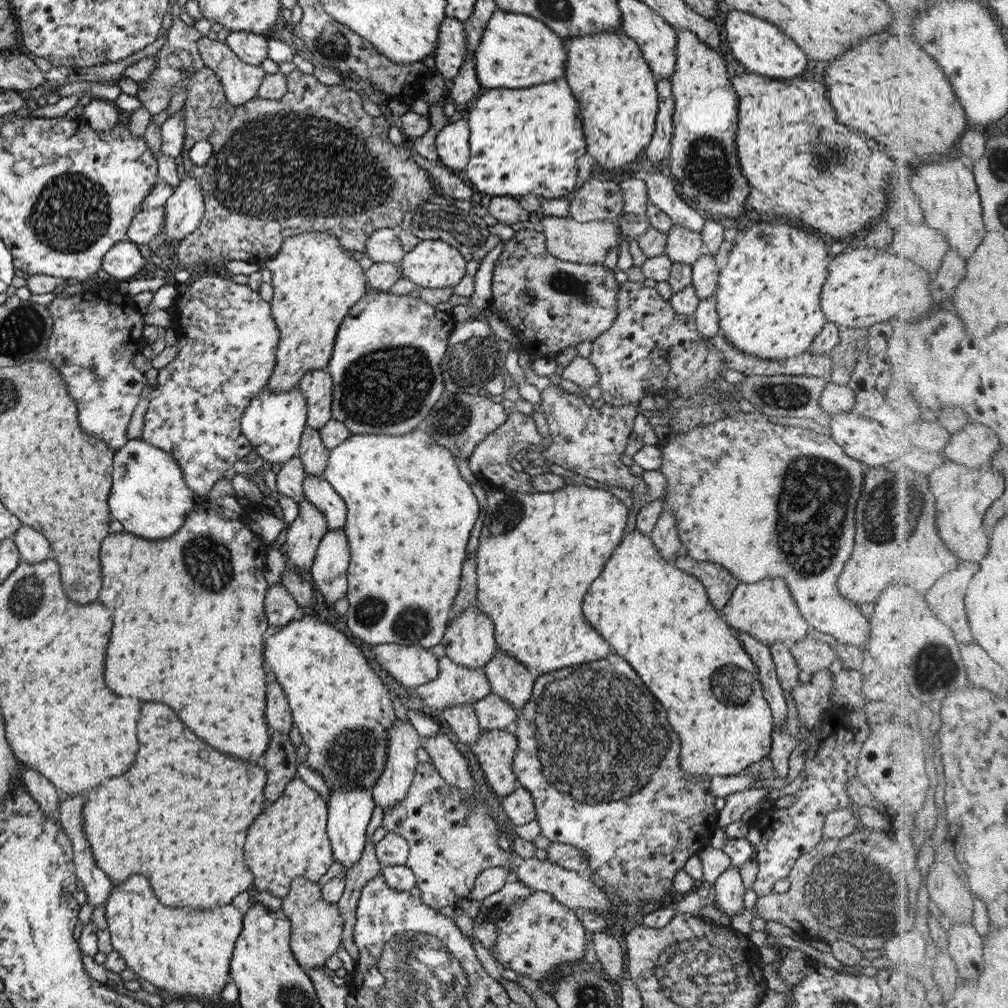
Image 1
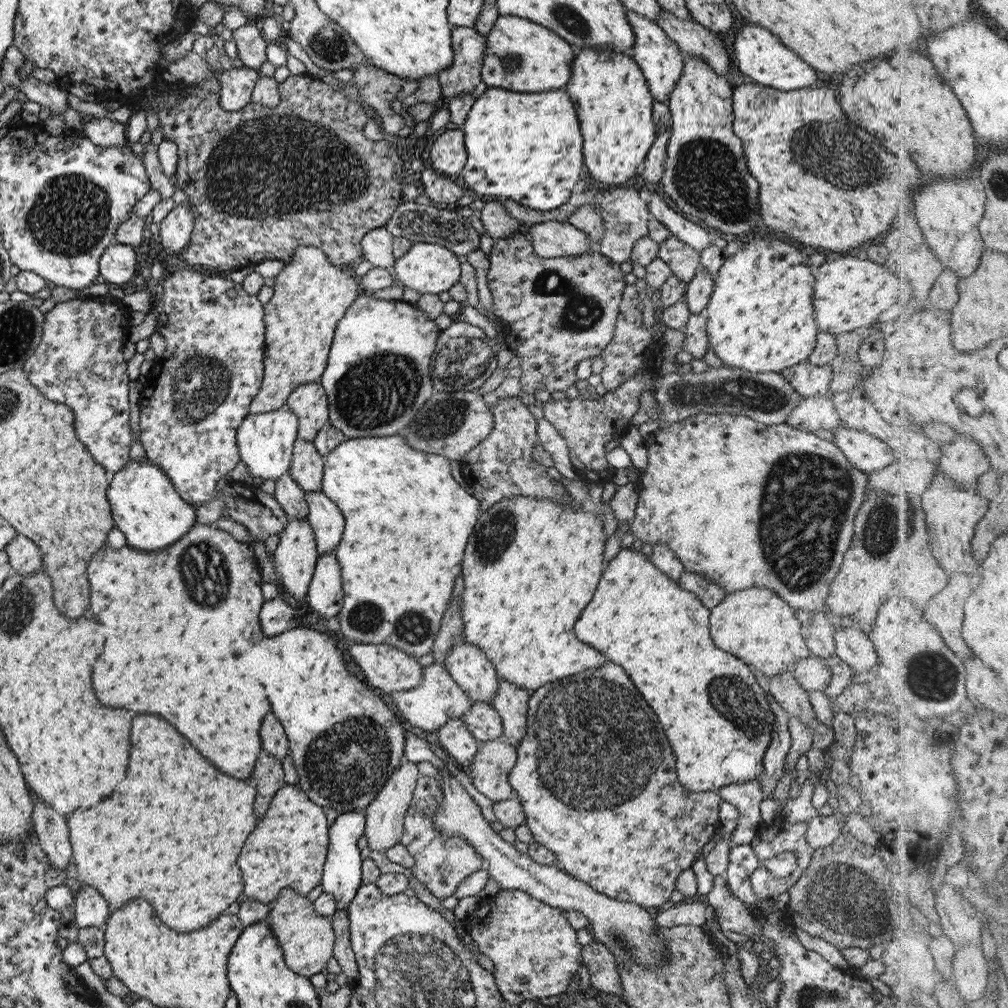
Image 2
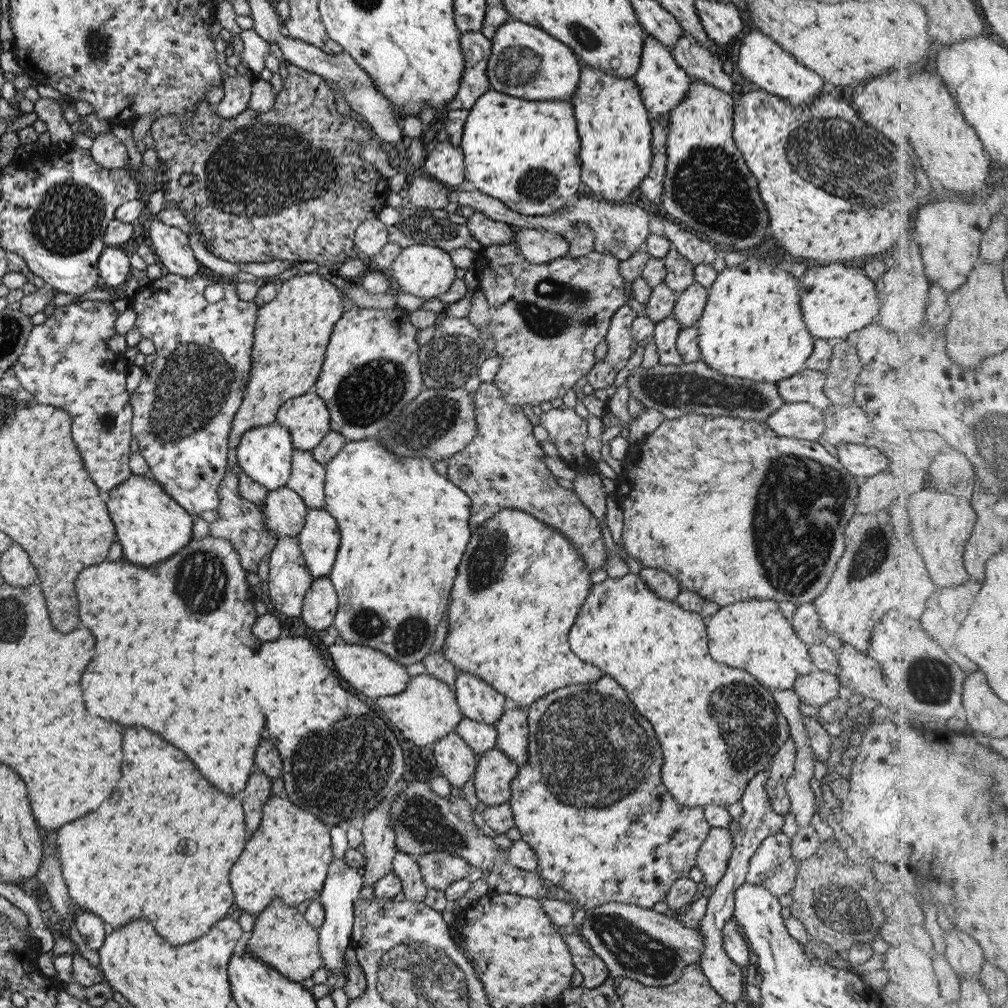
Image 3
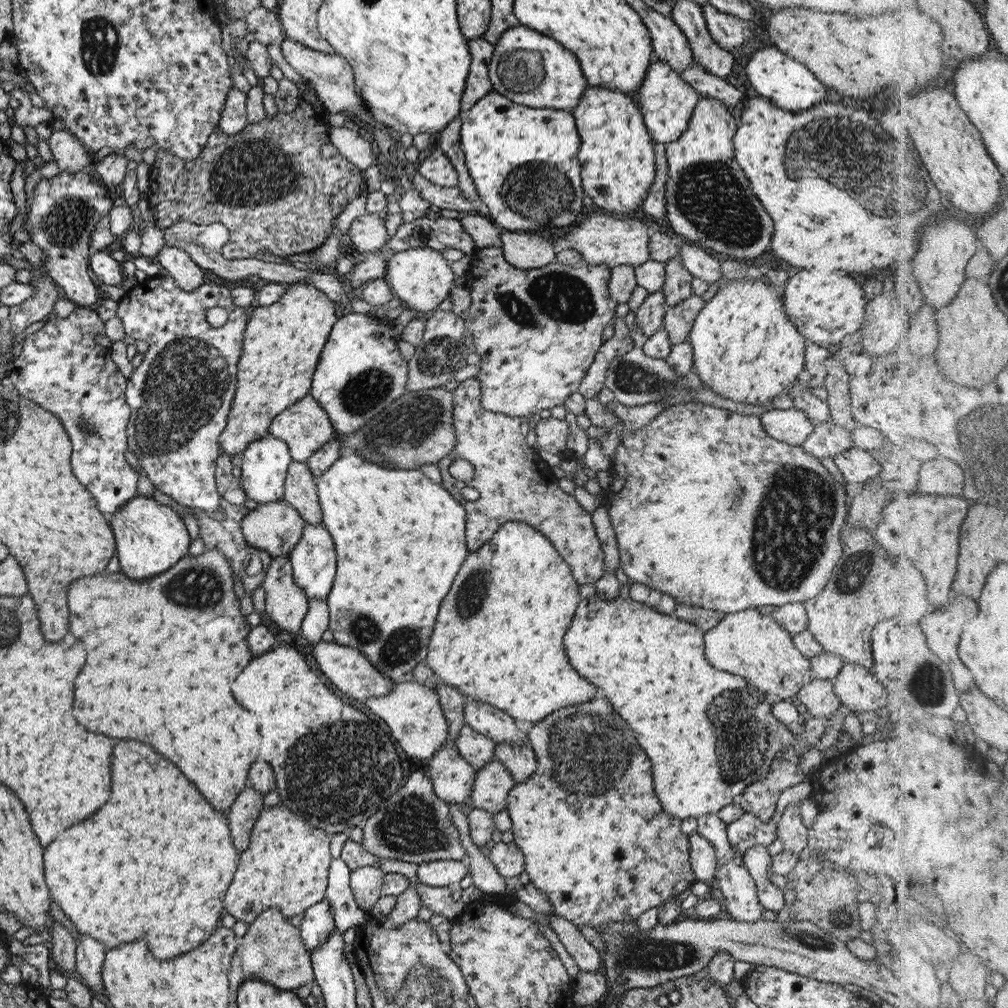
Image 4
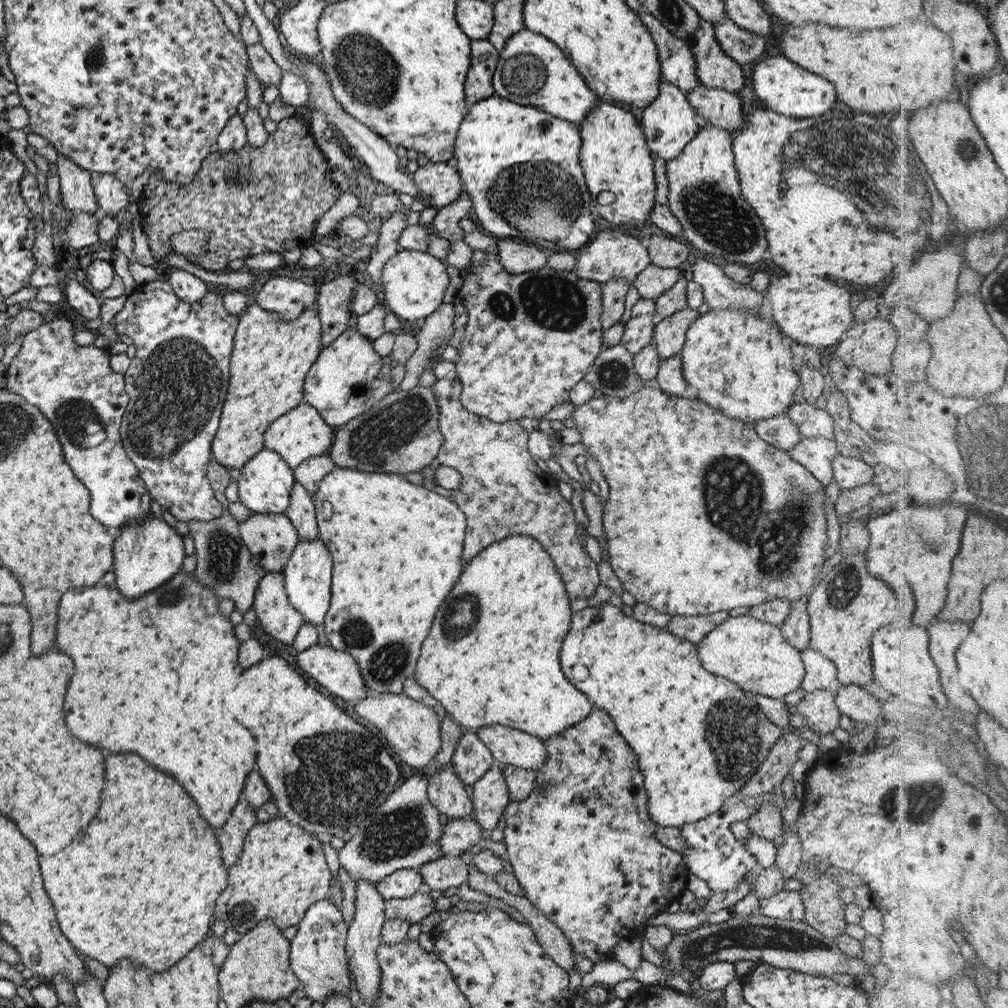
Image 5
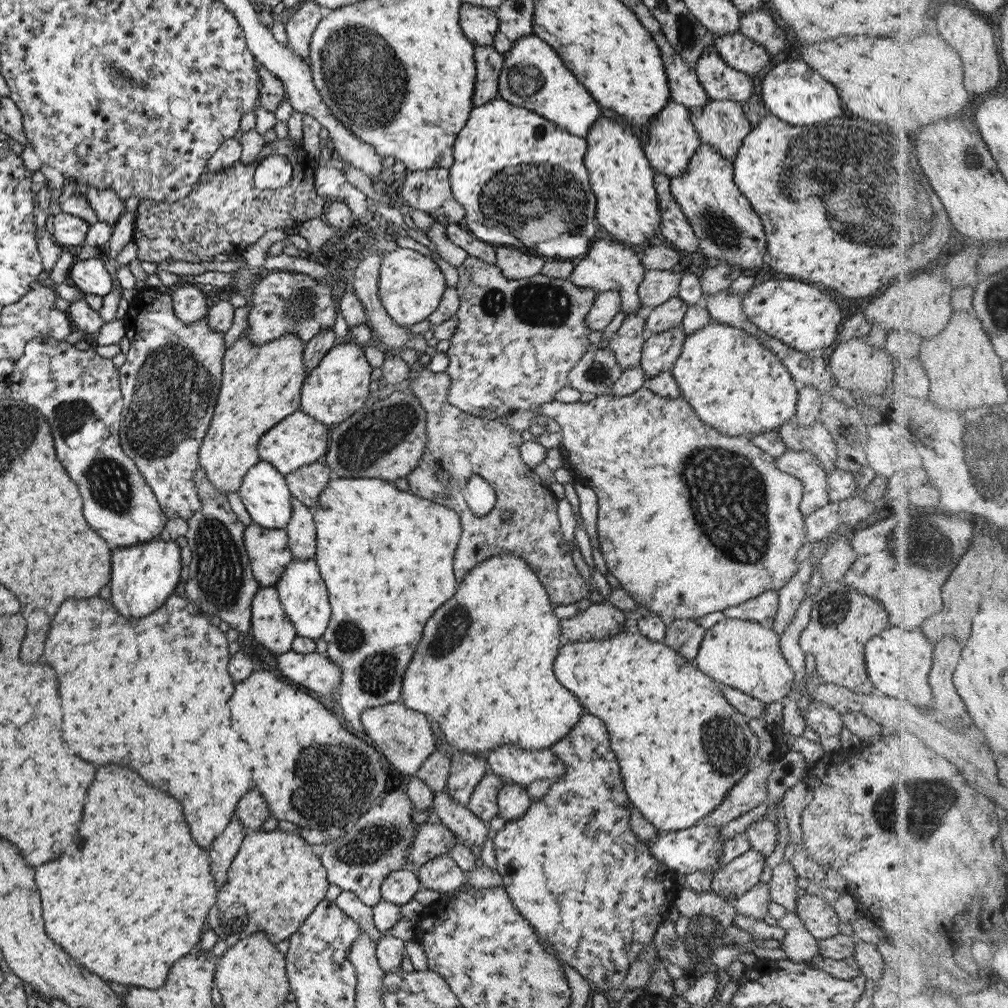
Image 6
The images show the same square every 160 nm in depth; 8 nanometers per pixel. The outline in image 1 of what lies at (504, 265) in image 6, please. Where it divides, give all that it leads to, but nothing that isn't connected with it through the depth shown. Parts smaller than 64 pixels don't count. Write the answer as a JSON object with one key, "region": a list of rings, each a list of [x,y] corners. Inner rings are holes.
{"region":[[[540,216],[536,217],[542,226],[545,250],[558,260],[571,261],[573,263],[593,264],[603,263],[605,255],[618,244],[620,240],[620,225],[616,221],[595,220],[592,222],[576,222],[568,216],[563,218]]]}

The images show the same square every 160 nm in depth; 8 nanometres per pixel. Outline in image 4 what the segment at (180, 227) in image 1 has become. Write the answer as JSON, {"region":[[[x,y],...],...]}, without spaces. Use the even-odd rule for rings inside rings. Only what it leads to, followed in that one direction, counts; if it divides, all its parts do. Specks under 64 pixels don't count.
{"region":[[[164,244],[156,258],[182,291],[192,291],[203,282],[203,270],[183,250]]]}

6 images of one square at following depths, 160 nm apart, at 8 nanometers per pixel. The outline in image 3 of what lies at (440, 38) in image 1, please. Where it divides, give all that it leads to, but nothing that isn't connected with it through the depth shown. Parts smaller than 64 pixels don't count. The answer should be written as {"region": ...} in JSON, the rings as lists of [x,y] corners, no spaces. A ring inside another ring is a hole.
{"region":[[[477,31],[459,33],[458,43],[464,65],[457,92],[447,101],[446,108],[469,112],[477,97],[490,89],[485,69],[491,41]]]}

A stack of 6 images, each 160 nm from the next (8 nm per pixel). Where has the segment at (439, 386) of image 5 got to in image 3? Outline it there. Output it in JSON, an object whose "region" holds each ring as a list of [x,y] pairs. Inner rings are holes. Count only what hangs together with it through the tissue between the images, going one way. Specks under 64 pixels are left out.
{"region":[[[481,382],[477,390],[469,394],[474,406],[476,433],[465,448],[445,460],[445,478],[470,498],[470,534],[501,509],[522,510],[540,523],[562,532],[582,556],[586,569],[590,572],[596,570],[607,556],[599,522],[579,501],[573,489],[561,487],[545,467],[545,455],[540,443],[533,437],[532,425],[523,409],[519,405],[507,404],[502,392],[493,383]],[[462,466],[469,468],[467,476],[461,476],[459,468]]]}

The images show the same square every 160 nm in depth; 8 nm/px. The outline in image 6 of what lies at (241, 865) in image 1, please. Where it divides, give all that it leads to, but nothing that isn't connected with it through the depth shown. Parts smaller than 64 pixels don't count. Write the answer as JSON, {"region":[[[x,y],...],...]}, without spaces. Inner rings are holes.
{"region":[[[105,764],[95,772],[95,780],[87,790],[87,804],[83,808],[83,820],[75,840],[57,860],[34,867],[34,881],[39,891],[45,936],[49,940],[53,940],[53,943],[58,944],[67,956],[77,960],[79,966],[97,975],[101,980],[126,986],[137,984],[146,989],[159,988],[170,971],[169,966],[185,956],[195,944],[200,942],[203,931],[206,929],[206,916],[217,896],[216,884],[209,872],[209,858],[205,850],[201,850],[189,836],[189,828],[183,820],[183,812],[181,812],[181,806],[177,806],[177,800],[167,796],[167,792],[161,792],[145,784],[145,780],[141,780],[137,772],[133,772],[131,768],[117,766],[117,764],[109,764],[109,766]]]}

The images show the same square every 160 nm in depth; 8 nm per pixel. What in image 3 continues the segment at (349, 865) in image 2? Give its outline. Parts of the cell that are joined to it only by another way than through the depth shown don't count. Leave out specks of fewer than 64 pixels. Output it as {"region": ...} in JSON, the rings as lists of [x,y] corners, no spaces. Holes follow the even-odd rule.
{"region":[[[343,857],[331,859],[321,887],[319,898],[316,898],[324,908],[324,919],[318,928],[319,937],[317,943],[323,968],[330,969],[342,988],[344,982],[344,950],[349,946],[349,938],[352,936],[353,913],[352,908],[357,898],[357,893],[362,886],[362,876],[359,870],[349,867]]]}

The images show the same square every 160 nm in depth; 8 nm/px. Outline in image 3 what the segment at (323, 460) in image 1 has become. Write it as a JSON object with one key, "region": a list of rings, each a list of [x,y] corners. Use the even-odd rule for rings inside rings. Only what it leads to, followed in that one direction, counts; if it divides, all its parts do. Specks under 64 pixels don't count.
{"region":[[[294,449],[290,456],[290,475],[284,485],[298,494],[307,508],[323,509],[324,476],[324,466],[318,464],[309,451]]]}

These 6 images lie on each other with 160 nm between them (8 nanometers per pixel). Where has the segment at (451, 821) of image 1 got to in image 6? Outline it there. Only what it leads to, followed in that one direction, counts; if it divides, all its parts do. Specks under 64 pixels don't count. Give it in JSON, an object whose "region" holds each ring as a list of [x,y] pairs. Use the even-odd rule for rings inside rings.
{"region":[[[440,854],[426,861],[415,870],[421,888],[433,890],[442,895],[460,888],[467,880],[465,873],[456,865],[456,862],[447,854]]]}

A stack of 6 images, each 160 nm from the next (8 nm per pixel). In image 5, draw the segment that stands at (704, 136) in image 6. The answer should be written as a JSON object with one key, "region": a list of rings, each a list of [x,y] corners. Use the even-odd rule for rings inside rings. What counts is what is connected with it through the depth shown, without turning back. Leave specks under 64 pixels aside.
{"region":[[[701,84],[685,94],[697,118],[705,119],[717,128],[735,132],[741,124],[741,99],[738,93]]]}

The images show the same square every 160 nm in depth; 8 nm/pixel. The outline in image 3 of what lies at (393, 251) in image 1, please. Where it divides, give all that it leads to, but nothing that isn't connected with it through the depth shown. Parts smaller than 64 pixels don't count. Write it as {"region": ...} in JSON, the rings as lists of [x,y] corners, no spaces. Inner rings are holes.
{"region":[[[379,218],[365,220],[355,229],[355,251],[365,261],[375,257],[388,241],[387,230]]]}

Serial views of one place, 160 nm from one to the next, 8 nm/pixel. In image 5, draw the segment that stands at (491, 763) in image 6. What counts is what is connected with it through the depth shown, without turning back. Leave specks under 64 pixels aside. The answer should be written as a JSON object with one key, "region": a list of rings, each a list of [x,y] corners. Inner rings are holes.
{"region":[[[497,723],[490,725],[485,728],[481,726],[476,736],[489,750],[494,765],[500,768],[509,765],[533,772],[538,770],[546,759],[545,748],[540,740],[515,728],[505,728]]]}

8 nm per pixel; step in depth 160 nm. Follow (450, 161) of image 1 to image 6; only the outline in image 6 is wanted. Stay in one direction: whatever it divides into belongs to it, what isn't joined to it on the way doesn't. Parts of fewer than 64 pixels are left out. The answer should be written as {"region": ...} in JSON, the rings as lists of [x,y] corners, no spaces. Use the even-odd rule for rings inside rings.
{"region":[[[448,168],[405,172],[399,180],[399,202],[425,212],[434,223],[462,224],[464,211],[451,196]]]}

